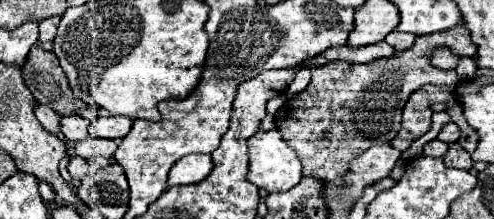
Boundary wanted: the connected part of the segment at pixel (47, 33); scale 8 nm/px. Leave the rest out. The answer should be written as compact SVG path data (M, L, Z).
M46 18L40 22L40 42L50 42L56 36L60 18Z

